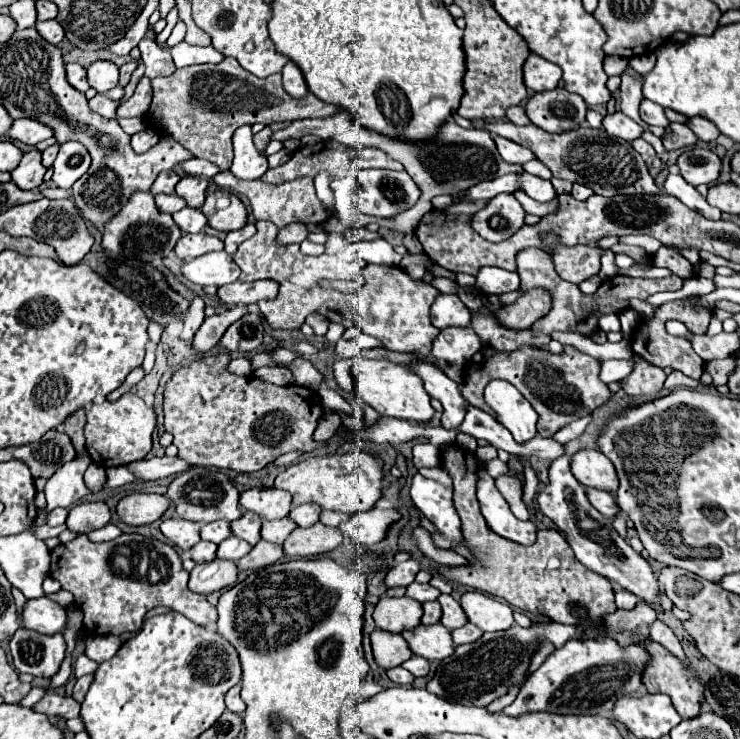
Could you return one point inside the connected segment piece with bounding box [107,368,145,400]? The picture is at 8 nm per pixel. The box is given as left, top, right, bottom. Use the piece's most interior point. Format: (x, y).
(133, 377)

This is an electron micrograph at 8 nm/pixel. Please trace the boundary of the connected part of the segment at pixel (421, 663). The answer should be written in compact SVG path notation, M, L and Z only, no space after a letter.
M411 656L407 662L401 664L403 668L407 668L411 674L415 676L427 676L429 674L429 660L419 658L419 656Z

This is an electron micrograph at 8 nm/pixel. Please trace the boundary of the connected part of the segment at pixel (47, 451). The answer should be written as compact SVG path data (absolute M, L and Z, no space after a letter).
M49 430L43 434L43 438L35 444L31 444L31 458L25 462L33 476L49 478L63 462L71 460L75 456L75 448L71 438L57 430Z

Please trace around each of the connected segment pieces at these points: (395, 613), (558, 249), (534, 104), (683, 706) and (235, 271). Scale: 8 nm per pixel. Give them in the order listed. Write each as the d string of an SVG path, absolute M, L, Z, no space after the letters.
M383 596L373 612L373 618L377 622L377 628L385 632L397 632L401 634L403 630L411 630L419 626L421 622L421 604L417 600L411 600L407 596L403 598L387 598Z
M543 232L541 238L545 246L551 246L555 270L563 280L581 284L599 272L603 254L599 246L563 246L555 232Z
M555 88L551 92L533 94L525 106L529 120L545 132L567 132L567 130L575 130L575 128L583 126L585 124L585 110L587 110L585 100L577 94L569 94L565 88Z
M645 642L649 654L653 660L643 672L643 682L647 690L663 692L671 696L675 710L681 714L681 718L693 718L699 714L699 704L703 698L703 686L697 680L697 674L693 668L685 670L683 664L671 656L663 646L657 642Z
M225 250L203 254L181 268L183 276L199 286L223 286L239 280L239 266Z

